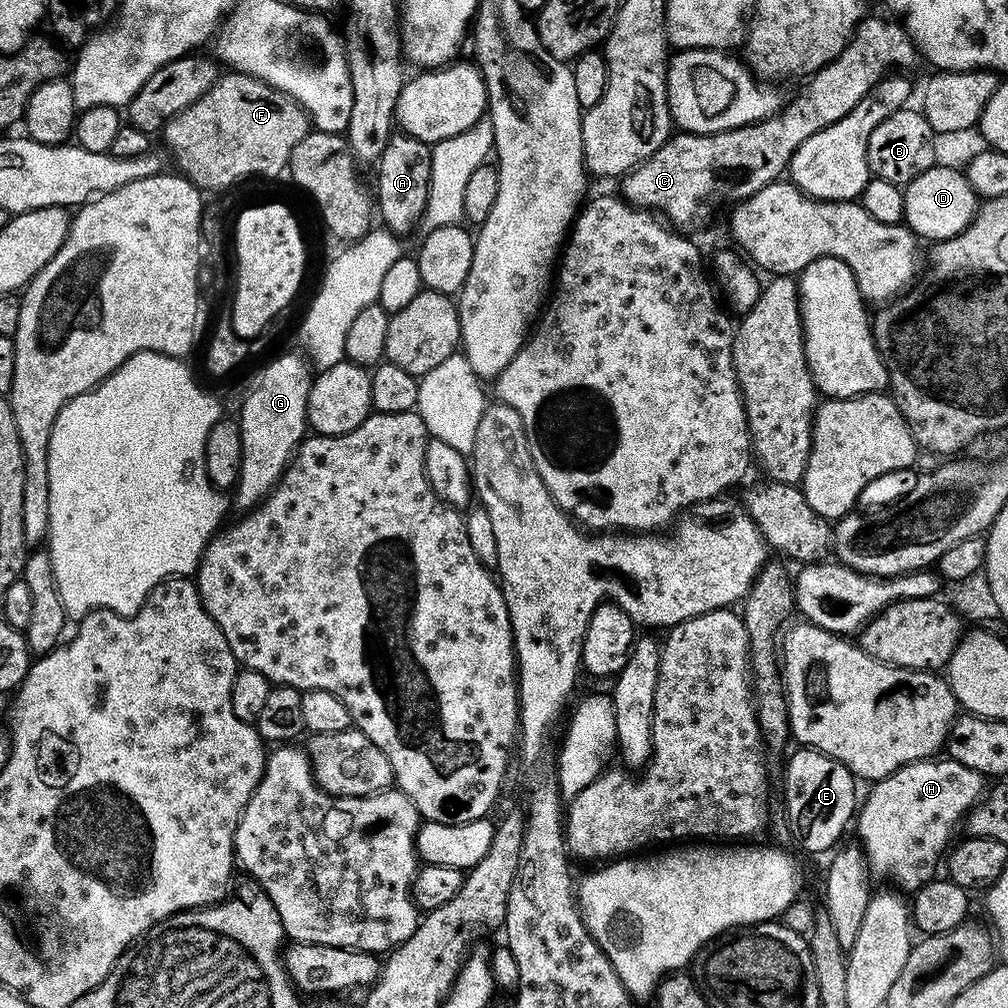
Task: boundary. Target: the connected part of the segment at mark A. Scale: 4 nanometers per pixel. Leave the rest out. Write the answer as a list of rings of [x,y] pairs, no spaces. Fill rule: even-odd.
[[[399,130],[393,131],[388,144],[382,150],[375,165],[376,190],[374,188],[374,204],[378,216],[384,220],[383,227],[390,232],[405,234],[424,219],[424,207],[428,201],[428,183],[430,182],[430,166],[432,150],[418,138],[408,136]]]

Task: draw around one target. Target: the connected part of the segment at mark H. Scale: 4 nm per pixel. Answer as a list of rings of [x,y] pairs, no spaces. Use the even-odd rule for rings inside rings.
[[[940,759],[910,762],[894,770],[894,774],[875,781],[871,785],[869,796],[859,805],[854,817],[854,832],[856,828],[857,834],[860,835],[858,844],[863,849],[868,868],[875,875],[877,872],[880,876],[889,876],[897,884],[893,884],[897,889],[908,894],[915,894],[921,885],[927,884],[937,875],[936,863],[939,860],[941,863],[949,847],[948,839],[951,838],[952,831],[959,824],[961,827],[962,818],[967,817],[971,808],[986,792],[986,780],[980,773],[962,766],[954,759]]]

